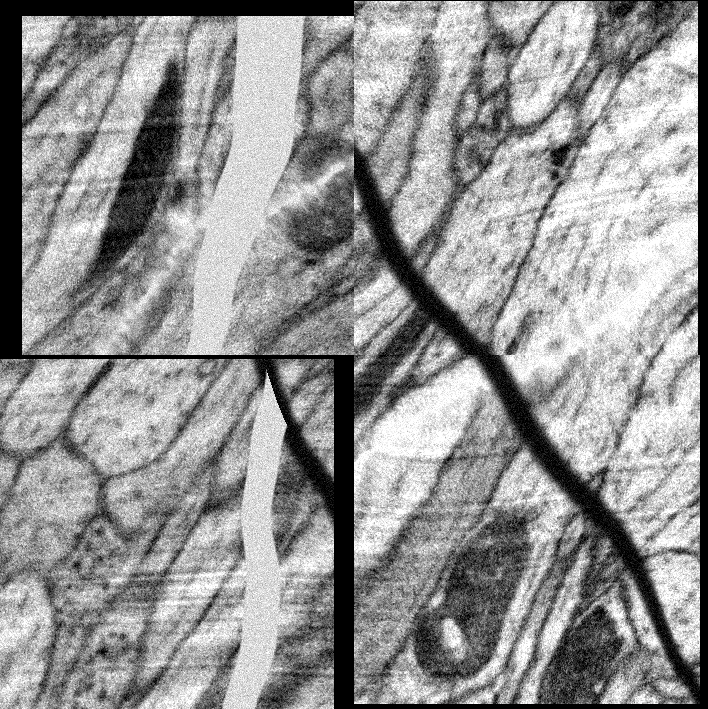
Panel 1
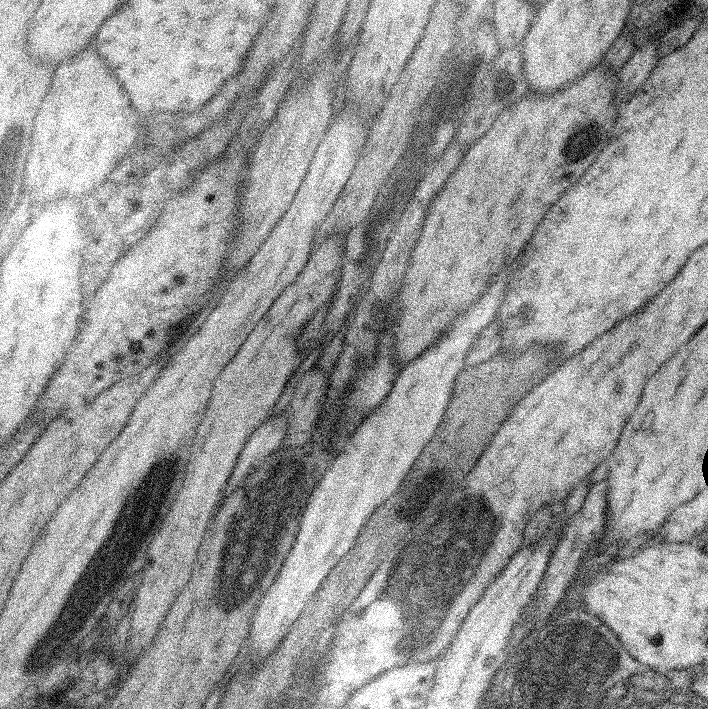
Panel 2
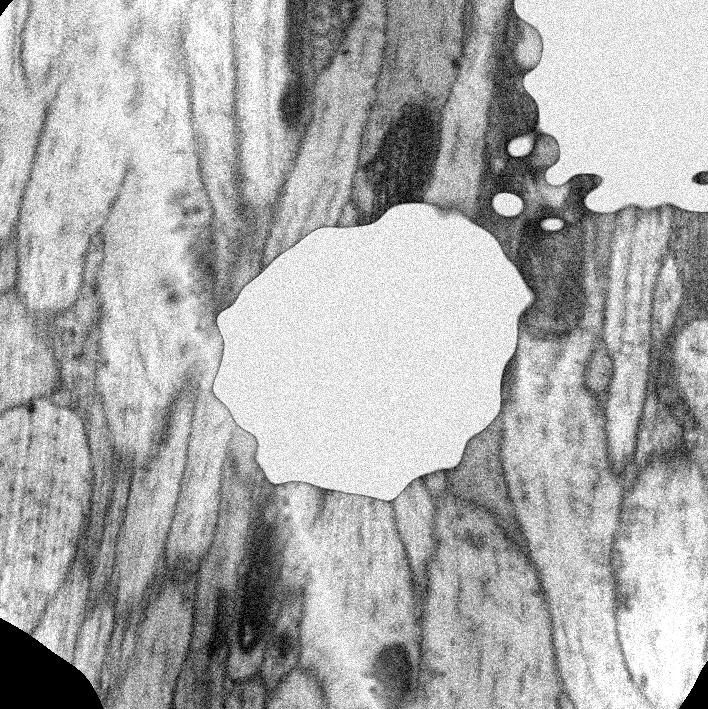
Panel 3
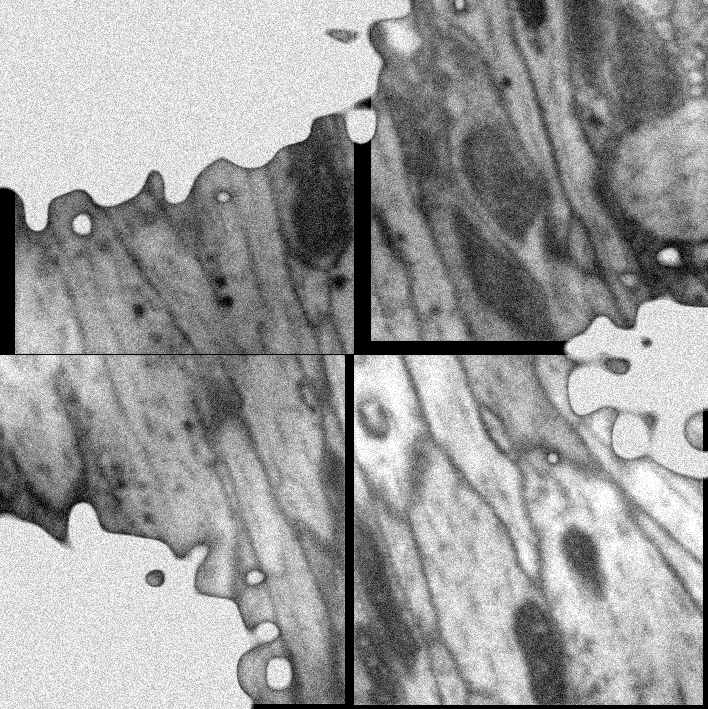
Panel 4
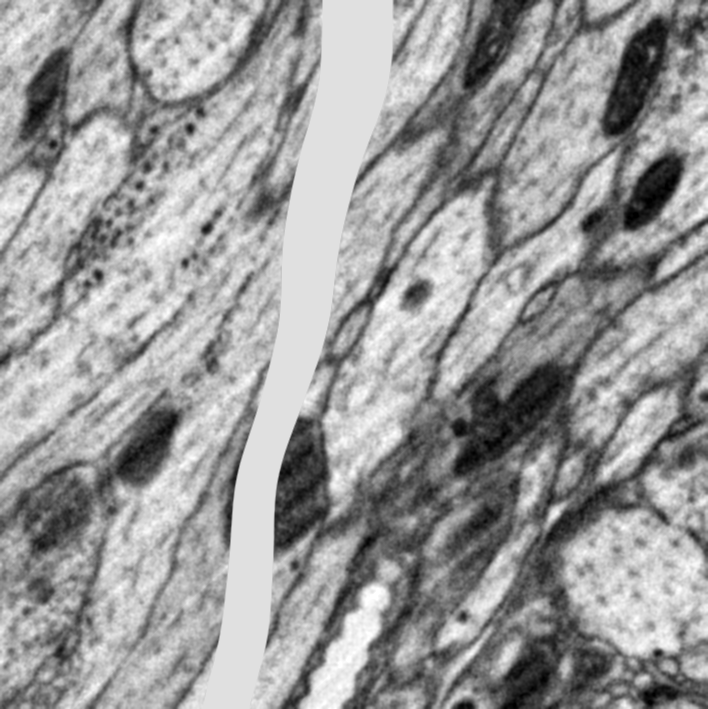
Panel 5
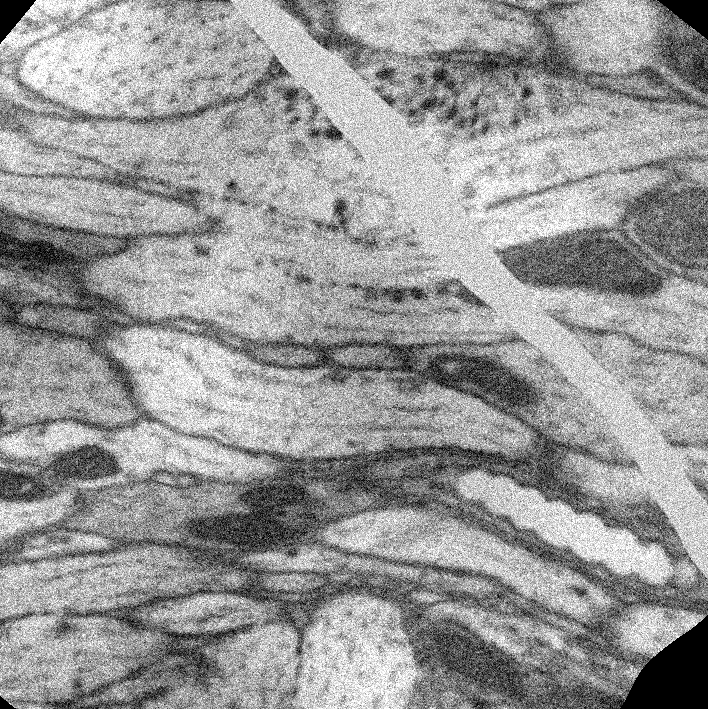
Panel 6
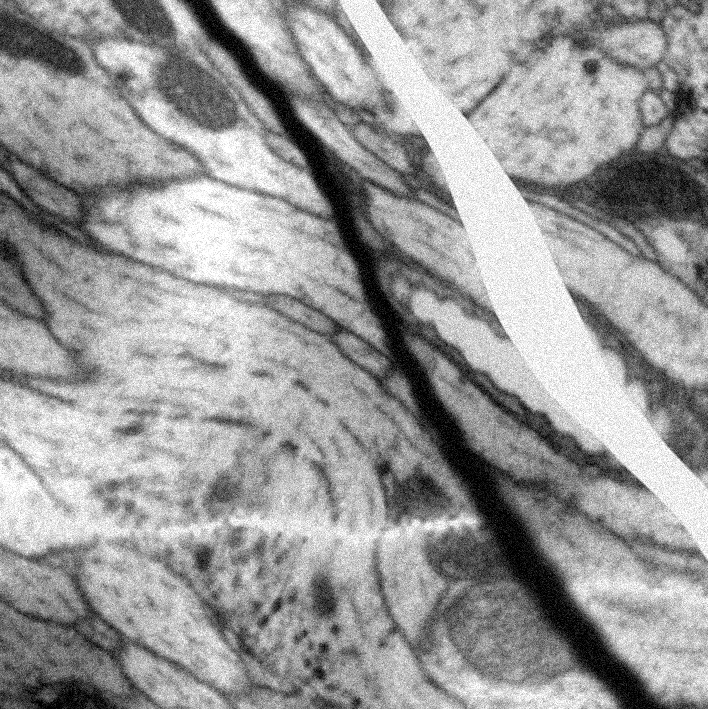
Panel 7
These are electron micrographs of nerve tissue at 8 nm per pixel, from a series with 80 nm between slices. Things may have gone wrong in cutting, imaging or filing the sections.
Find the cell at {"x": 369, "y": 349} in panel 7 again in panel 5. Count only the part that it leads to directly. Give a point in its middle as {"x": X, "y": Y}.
{"x": 312, "y": 402}

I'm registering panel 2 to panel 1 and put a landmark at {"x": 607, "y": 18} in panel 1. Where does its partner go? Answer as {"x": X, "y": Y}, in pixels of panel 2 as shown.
{"x": 626, "y": 20}

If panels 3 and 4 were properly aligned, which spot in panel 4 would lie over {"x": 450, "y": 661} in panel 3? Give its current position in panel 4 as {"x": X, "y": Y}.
{"x": 568, "y": 581}

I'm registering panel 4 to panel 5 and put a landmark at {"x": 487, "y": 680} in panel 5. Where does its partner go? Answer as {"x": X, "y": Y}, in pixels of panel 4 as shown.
{"x": 548, "y": 48}

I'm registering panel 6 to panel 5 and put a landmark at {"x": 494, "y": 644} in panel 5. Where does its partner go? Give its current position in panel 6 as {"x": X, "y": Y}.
{"x": 480, "y": 620}

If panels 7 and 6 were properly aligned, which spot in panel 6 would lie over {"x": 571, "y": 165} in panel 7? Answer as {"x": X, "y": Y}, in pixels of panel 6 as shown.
{"x": 392, "y": 615}

